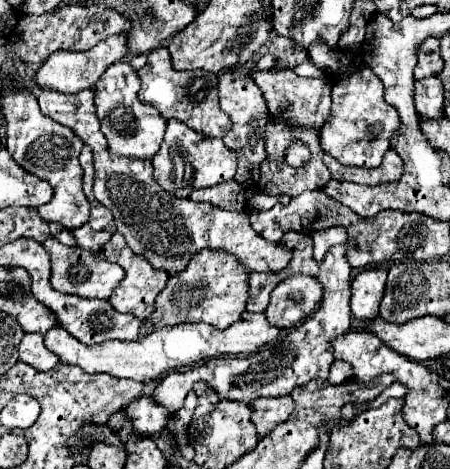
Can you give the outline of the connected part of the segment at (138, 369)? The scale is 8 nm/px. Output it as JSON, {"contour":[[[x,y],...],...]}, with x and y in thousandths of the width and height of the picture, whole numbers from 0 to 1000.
{"contour":[[[542,663],[524,689],[502,701],[476,701],[458,689],[409,689],[387,697],[356,697],[316,727],[236,727],[222,736],[187,736],[173,723],[142,710],[133,693],[116,697],[98,714],[102,740],[133,761],[138,774],[173,778],[191,795],[240,795],[249,804],[298,808],[311,817],[347,812],[373,791],[409,787],[440,778],[458,765],[493,761],[493,757],[551,757],[573,748],[587,731],[600,731],[618,719],[618,701],[591,684],[587,667],[551,667]]]}

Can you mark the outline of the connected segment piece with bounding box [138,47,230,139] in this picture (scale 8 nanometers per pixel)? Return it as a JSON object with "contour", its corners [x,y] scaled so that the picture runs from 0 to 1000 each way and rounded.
{"contour":[[[369,100],[338,104],[329,113],[324,139],[307,151],[316,173],[311,215],[347,228],[364,254],[396,254],[427,275],[453,284],[458,292],[498,292],[511,275],[511,249],[493,241],[484,224],[484,164],[458,151],[391,151],[378,134],[378,113]]]}

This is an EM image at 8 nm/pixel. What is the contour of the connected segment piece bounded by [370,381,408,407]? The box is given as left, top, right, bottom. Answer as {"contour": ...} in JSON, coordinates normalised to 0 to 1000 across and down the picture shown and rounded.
{"contour":[[[880,812],[880,817],[871,817],[858,834],[849,834],[849,842],[844,846],[836,846],[836,855],[827,855],[822,859],[822,868],[844,868],[858,851],[867,851],[867,846],[898,846],[907,834],[902,834],[902,825],[889,817],[889,812]]]}

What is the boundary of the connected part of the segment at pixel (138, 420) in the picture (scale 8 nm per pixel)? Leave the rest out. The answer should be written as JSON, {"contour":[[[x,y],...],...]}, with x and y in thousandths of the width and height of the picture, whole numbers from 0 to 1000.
{"contour":[[[329,842],[298,851],[293,864],[284,864],[276,876],[289,885],[298,919],[307,919],[316,928],[342,928],[342,923],[360,919],[373,902],[373,889],[378,889],[369,881],[369,872],[360,872],[360,864],[351,864]]]}

